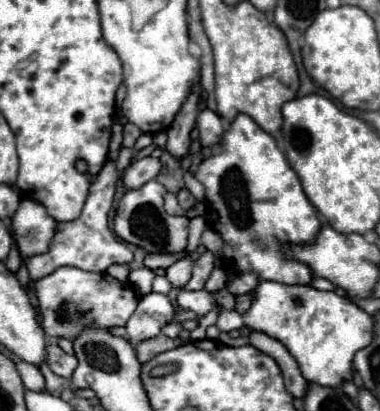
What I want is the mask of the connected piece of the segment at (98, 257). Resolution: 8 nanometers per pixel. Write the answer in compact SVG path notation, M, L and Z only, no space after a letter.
M109 159L103 165L103 169L99 171L97 179L91 183L83 213L75 221L57 223L49 251L45 251L41 255L23 257L23 265L27 267L29 277L33 281L43 279L43 277L51 275L55 269L65 267L65 265L79 267L83 271L105 273L107 267L111 267L115 263L129 263L133 259L133 251L130 246L125 245L125 242L109 229L109 211L111 211L111 203L113 203L113 195L115 195L115 187L117 187L119 177L121 177L121 171L115 167L115 161Z

